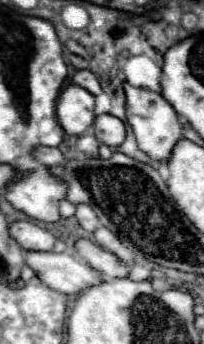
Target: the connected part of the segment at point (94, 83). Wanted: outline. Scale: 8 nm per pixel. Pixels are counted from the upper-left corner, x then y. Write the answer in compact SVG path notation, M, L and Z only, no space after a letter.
M77 70L77 74L73 76L73 82L77 84L77 86L83 86L85 90L89 90L91 94L101 94L101 86L99 86L99 80L95 78L95 74L93 72L89 72L89 70Z

